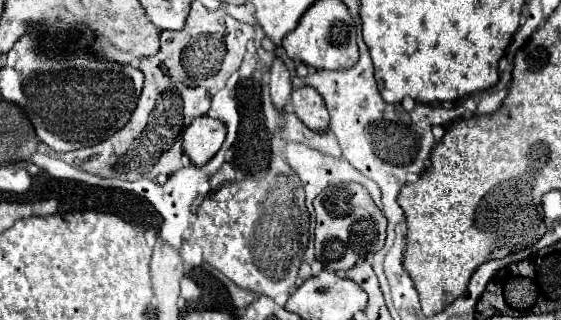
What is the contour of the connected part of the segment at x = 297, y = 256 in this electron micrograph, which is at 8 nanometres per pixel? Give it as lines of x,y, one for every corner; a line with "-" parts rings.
273,156
267,174
255,180
241,180
226,183
211,192
197,208
195,222
191,226
191,242
199,244
203,250
203,260
223,272
239,288
277,298
279,294
289,294
295,286
299,266
309,242
309,212
305,208
305,194
297,174
285,164
283,158

